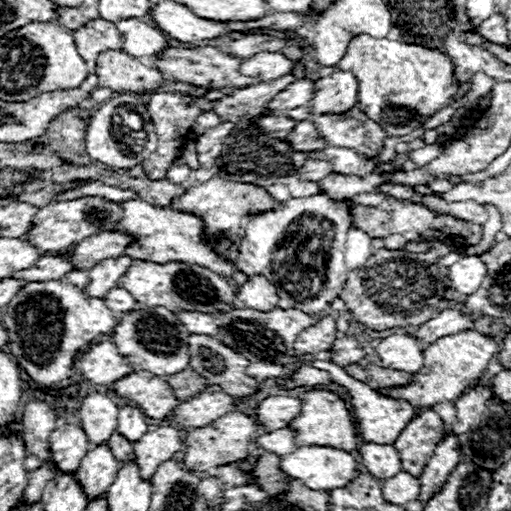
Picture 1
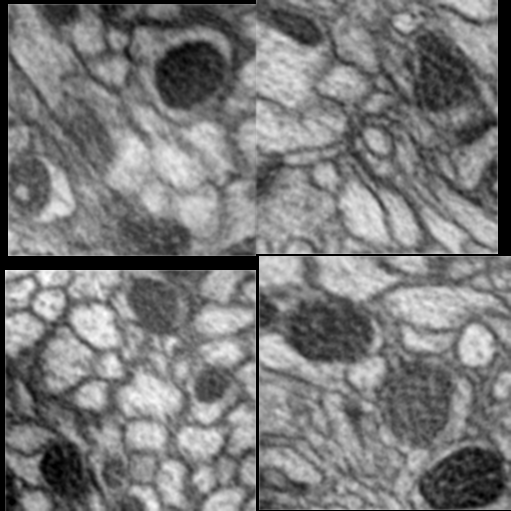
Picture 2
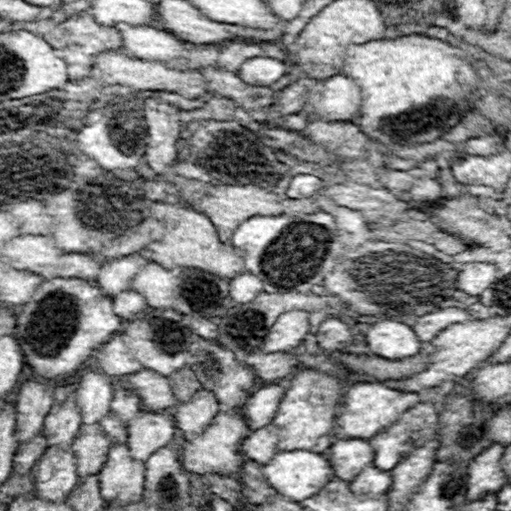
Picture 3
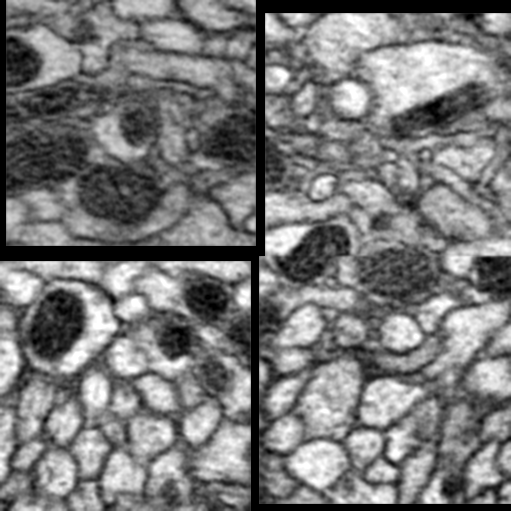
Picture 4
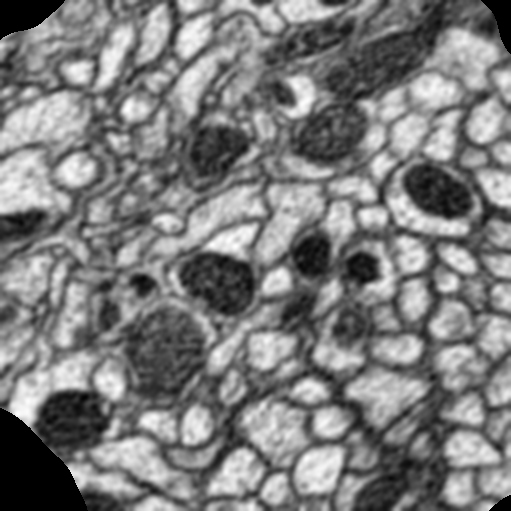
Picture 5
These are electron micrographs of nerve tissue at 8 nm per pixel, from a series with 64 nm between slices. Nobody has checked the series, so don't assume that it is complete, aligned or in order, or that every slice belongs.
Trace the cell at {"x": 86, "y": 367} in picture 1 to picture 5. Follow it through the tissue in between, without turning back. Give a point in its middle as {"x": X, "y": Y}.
{"x": 410, "y": 254}

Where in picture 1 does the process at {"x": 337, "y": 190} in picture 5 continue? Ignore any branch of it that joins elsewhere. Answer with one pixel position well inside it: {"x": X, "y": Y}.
{"x": 106, "y": 276}

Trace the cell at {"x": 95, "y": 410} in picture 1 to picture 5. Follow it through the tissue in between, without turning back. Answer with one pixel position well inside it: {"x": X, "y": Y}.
{"x": 453, "y": 255}

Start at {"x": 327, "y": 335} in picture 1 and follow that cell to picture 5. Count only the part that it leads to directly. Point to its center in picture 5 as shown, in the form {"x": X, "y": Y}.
{"x": 267, "y": 352}

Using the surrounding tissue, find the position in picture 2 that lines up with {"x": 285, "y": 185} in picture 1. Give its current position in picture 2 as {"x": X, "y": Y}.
{"x": 432, "y": 24}

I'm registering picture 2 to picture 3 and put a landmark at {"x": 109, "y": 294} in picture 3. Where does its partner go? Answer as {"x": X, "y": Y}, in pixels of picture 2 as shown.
{"x": 124, "y": 55}

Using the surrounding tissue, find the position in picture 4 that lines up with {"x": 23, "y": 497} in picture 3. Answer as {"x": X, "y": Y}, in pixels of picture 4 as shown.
{"x": 20, "y": 502}

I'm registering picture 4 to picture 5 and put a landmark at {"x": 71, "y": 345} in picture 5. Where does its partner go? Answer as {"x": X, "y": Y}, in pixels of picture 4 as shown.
{"x": 477, "y": 233}

